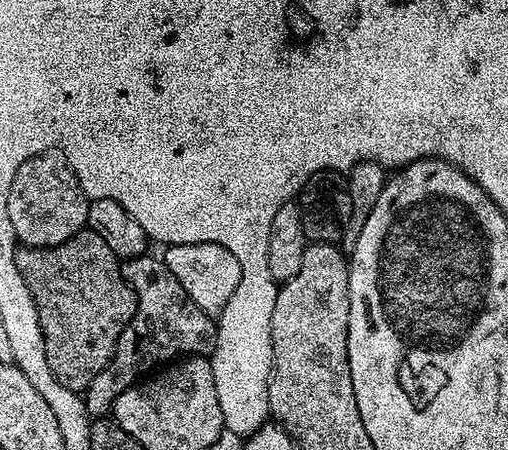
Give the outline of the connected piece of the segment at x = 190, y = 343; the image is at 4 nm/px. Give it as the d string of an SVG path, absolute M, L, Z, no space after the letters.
M148 253L122 260L123 276L135 291L137 309L131 318L130 327L121 333L111 363L101 369L101 373L97 373L97 377L93 377L93 381L87 386L87 412L92 417L106 416L114 408L117 397L125 393L125 389L134 387L160 365L192 355L210 357L215 351L216 320L197 309L193 297L189 297L189 293L181 289L181 281L177 281L177 277L169 273L162 258L155 256L154 259L153 255Z

